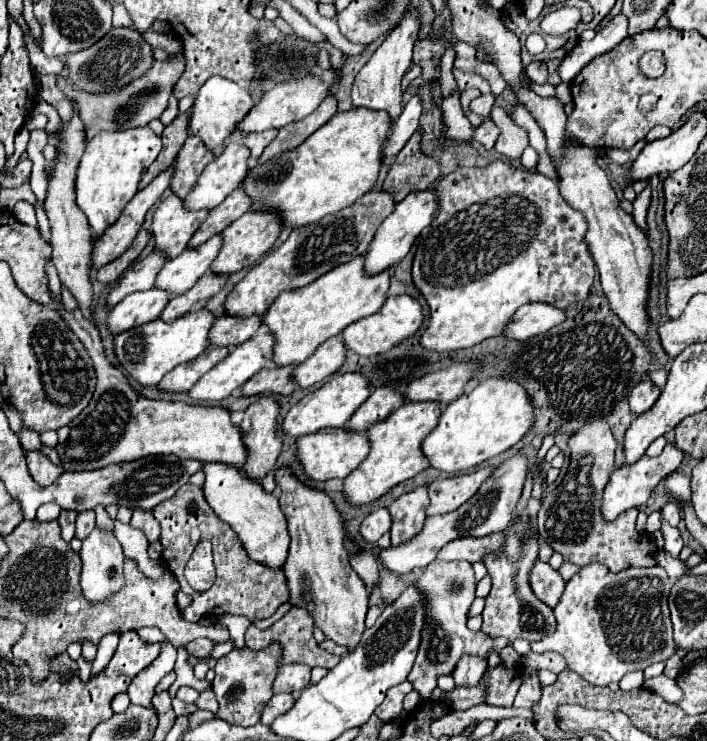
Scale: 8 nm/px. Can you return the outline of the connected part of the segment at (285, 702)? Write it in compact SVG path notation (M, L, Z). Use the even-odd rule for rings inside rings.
M278 693L272 697L272 701L266 705L264 713L262 713L262 723L264 725L272 725L272 721L280 715L284 715L286 711L290 711L294 705L294 697L290 693Z

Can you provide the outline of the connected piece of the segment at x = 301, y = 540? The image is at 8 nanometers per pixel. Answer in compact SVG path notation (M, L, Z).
M288 469L276 471L276 481L282 487L280 507L288 517L288 529L292 537L290 555L284 565L290 591L288 603L292 603L292 607L304 607L314 619L314 625L328 639L354 649L364 633L364 617L368 611L370 593L348 563L348 551L342 543L342 517L326 493L304 487L296 481L296 477L290 475Z

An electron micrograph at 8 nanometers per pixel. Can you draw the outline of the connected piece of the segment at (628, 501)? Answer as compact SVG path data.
M668 441L662 455L660 457L642 457L636 465L626 465L626 467L620 467L616 469L612 475L610 475L610 481L604 489L604 499L602 499L602 517L604 521L614 521L620 513L632 509L632 507L640 507L648 501L652 489L672 471L676 471L680 467L684 459L684 451L676 447L674 441Z

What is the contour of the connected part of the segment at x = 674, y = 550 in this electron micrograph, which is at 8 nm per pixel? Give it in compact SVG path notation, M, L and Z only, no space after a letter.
M662 519L662 529L660 529L660 531L662 531L662 535L664 535L664 551L668 551L672 557L678 557L680 551L682 551L682 547L684 547L678 529L672 527L672 525L668 525L668 523Z

